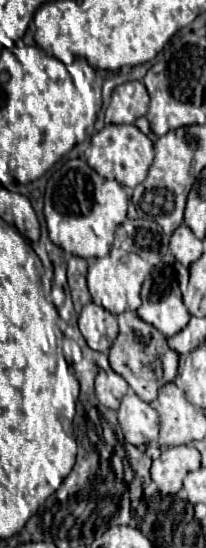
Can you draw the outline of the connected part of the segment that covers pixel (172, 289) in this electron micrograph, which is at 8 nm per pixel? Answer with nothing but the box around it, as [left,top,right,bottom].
[138,259,190,337]

